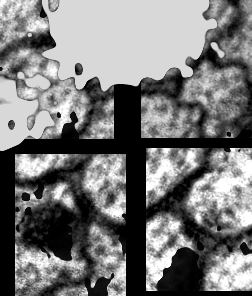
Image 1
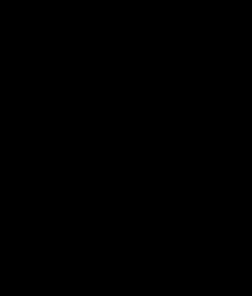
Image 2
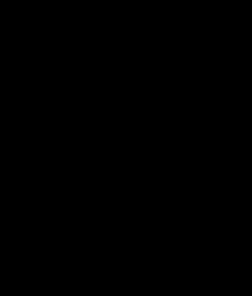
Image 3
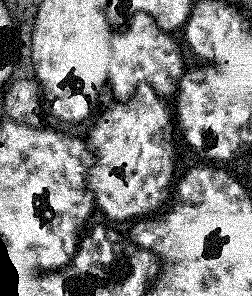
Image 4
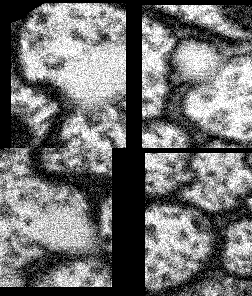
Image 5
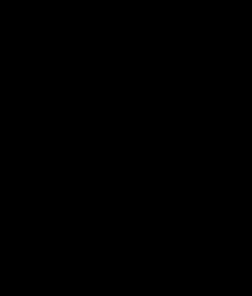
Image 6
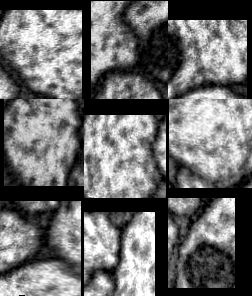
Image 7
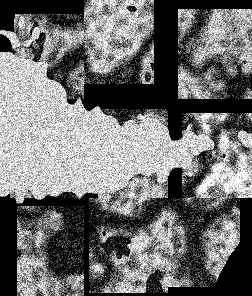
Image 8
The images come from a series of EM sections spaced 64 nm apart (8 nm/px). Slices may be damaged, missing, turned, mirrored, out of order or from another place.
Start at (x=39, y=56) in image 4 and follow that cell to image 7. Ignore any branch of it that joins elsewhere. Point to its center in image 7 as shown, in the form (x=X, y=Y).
(x=148, y=265)

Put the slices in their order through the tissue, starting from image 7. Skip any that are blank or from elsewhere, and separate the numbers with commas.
7, 1, 8, 5, 4

